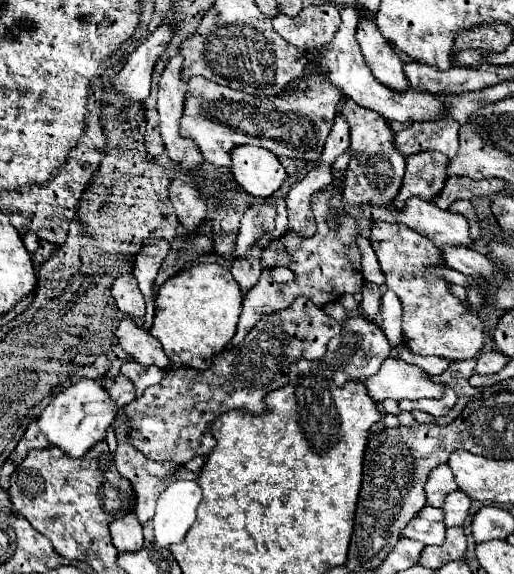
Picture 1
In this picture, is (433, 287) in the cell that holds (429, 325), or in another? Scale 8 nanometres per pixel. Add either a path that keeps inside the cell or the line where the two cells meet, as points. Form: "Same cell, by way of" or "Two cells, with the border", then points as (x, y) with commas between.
Same cell, by way of (431, 322)

